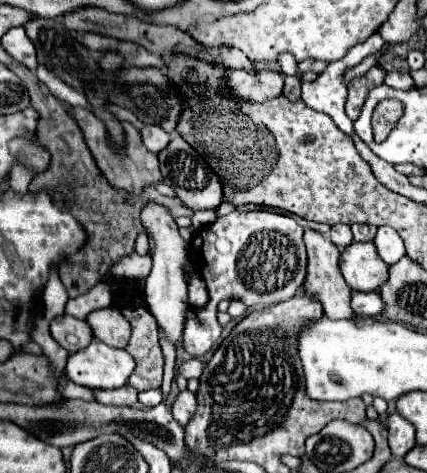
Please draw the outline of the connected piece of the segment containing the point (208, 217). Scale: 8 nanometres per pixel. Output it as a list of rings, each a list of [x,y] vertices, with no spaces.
[[[203,210],[194,212],[191,217],[191,224],[197,230],[201,230],[204,227],[209,226],[217,219],[216,210]]]

